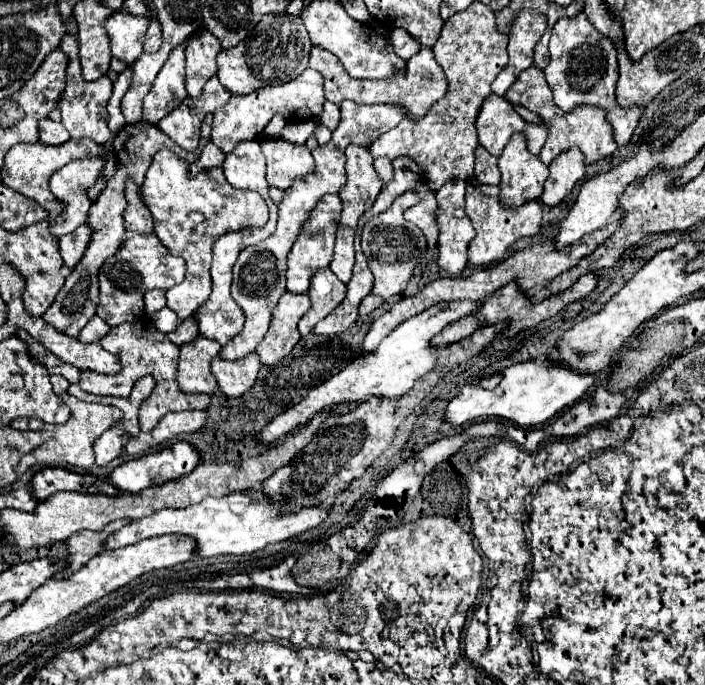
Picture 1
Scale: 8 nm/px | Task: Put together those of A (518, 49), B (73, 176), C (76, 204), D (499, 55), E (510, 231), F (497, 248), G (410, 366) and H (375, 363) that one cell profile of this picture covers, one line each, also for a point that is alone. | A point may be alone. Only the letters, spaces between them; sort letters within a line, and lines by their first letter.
A
B C
D
E F
G H

